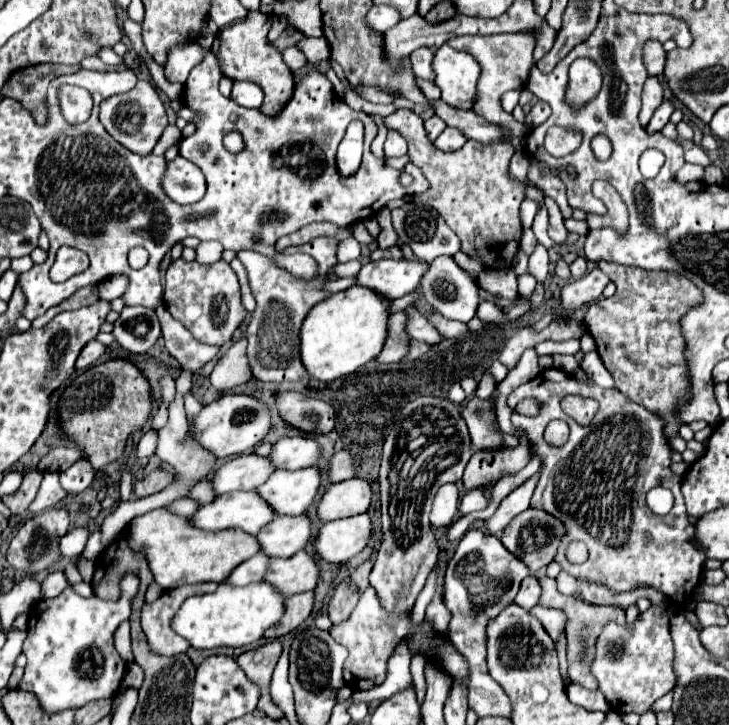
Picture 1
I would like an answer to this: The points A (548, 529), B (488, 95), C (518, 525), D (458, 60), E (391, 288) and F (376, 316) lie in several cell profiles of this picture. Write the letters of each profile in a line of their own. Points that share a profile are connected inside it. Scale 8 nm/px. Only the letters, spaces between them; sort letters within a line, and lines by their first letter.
A C
B
D
E
F

